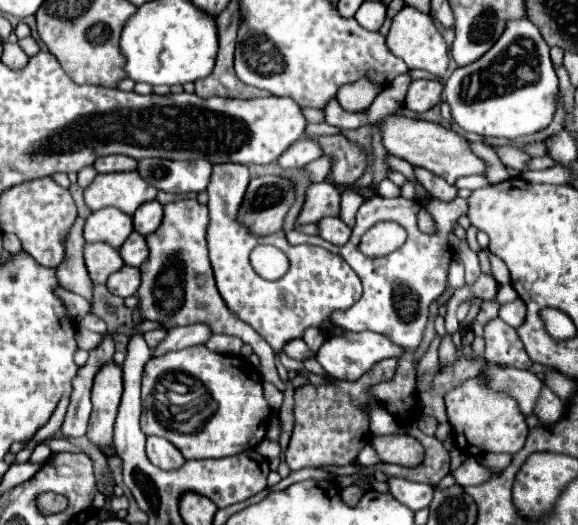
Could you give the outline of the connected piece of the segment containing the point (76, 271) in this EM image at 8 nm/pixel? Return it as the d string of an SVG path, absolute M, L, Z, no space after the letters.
M77 218L77 224L73 224L73 232L69 232L69 240L65 242L67 256L65 262L57 268L57 280L61 288L83 296L87 302L93 302L93 284L83 260L83 226L85 220Z

